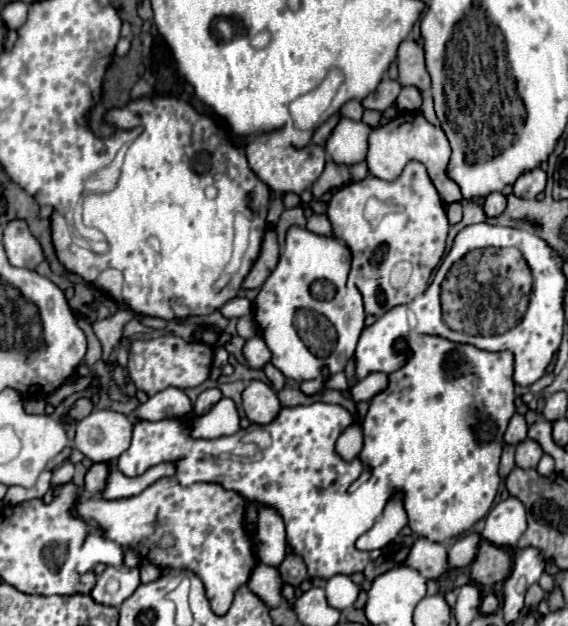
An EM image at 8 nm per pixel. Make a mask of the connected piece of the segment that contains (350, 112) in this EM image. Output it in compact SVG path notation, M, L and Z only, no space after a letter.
M348 101L348 103L340 109L340 115L342 115L342 117L356 119L356 121L362 117L362 113L364 113L364 107L362 107L360 101Z

